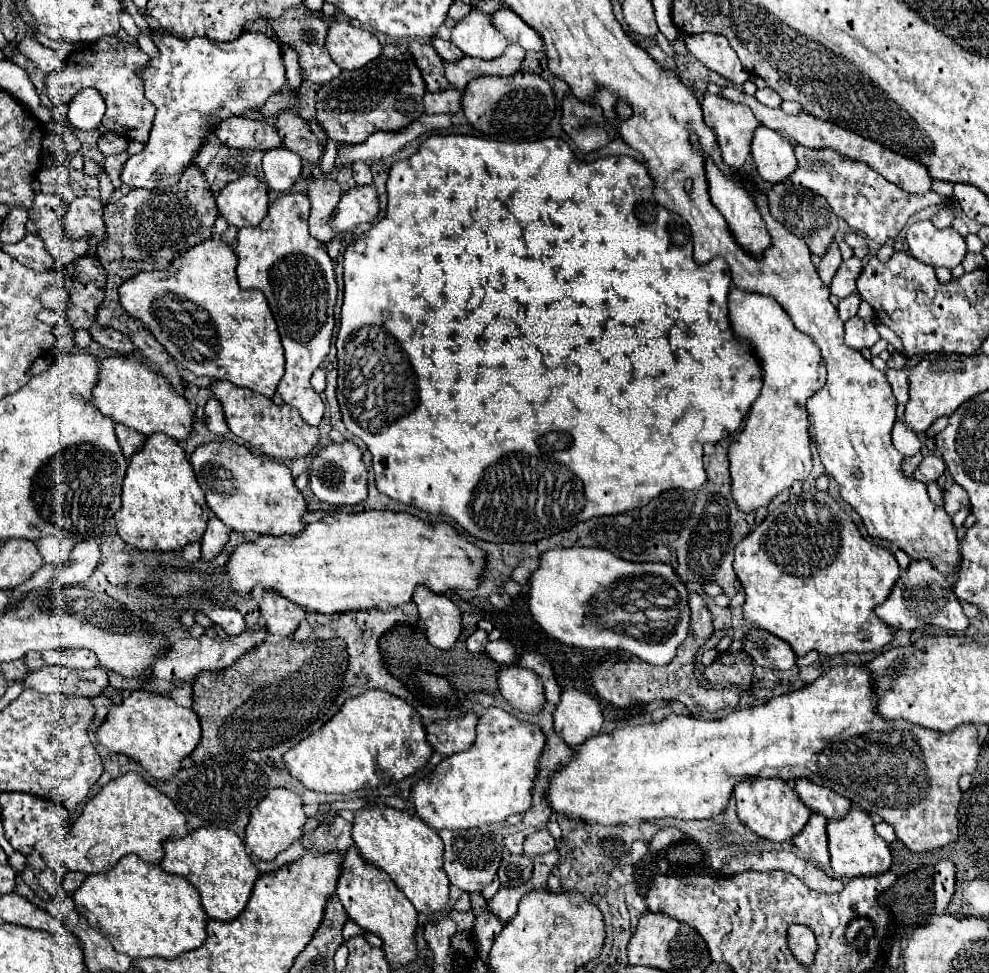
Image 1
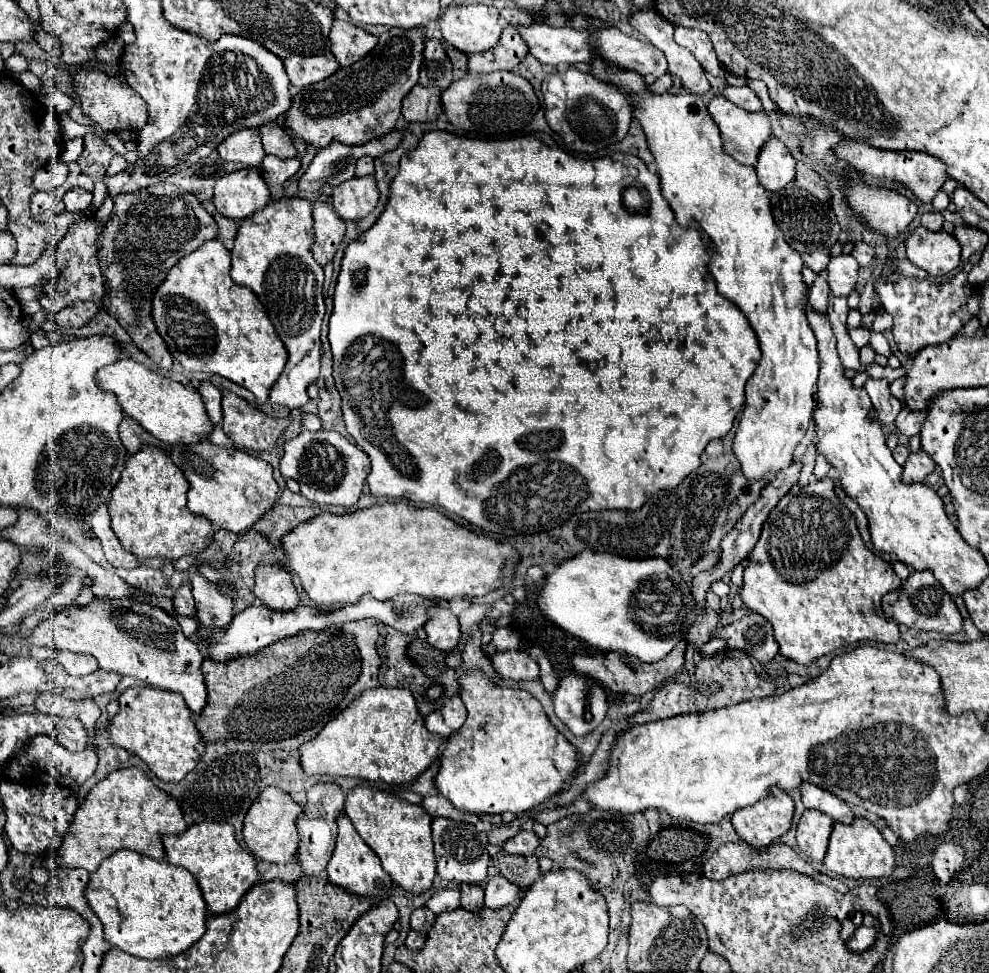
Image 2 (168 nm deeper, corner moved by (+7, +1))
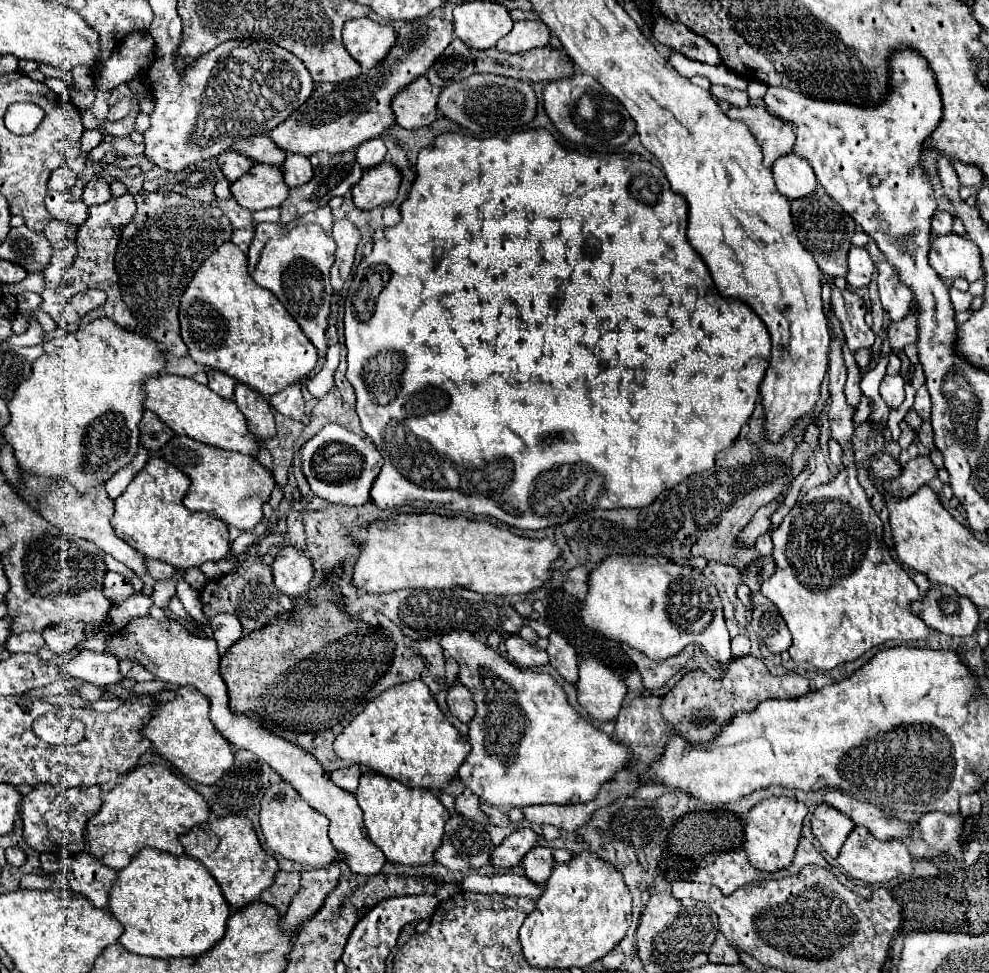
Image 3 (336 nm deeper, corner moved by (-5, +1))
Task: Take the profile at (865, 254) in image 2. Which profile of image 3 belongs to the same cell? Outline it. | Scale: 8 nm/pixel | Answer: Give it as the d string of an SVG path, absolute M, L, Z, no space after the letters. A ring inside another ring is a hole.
M886 259L876 265L876 271L878 271L876 281L878 281L878 291L880 291L880 301L886 313L890 315L890 319L900 321L902 317L908 315L914 293L906 285L902 285L902 281L898 279L898 273Z

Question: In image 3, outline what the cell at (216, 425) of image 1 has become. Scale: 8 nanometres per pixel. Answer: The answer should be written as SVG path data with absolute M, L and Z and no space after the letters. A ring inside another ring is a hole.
M208 371L208 379L210 379L208 387L210 387L216 395L220 395L220 397L224 397L224 399L232 399L232 391L234 391L234 385L236 385L232 377L228 377L228 375L222 373L222 371Z

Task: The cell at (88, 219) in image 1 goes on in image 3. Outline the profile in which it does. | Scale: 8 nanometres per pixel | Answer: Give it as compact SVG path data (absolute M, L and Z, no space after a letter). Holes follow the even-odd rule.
M98 179L86 183L84 193L82 193L82 201L84 201L88 207L92 207L92 205L102 205L102 203L106 203L108 199L110 199L110 187L108 187L108 183L98 181Z

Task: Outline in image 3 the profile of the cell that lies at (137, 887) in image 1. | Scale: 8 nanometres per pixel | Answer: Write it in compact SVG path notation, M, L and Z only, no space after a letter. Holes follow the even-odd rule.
M142 849L134 855L128 867L120 869L116 873L114 887L110 889L108 899L108 911L114 913L114 917L124 927L124 933L120 935L120 943L136 955L148 955L148 957L190 957L200 955L208 951L214 943L218 943L226 931L226 919L230 917L230 907L216 883L216 879L202 867L198 861L194 863L192 857L182 855L170 855L162 853L158 849Z

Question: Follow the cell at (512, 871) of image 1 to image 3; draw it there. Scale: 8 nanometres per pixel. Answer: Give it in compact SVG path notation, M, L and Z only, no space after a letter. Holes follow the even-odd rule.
M534 847L534 851L528 851L524 861L524 877L530 879L536 885L544 885L552 873L554 867L554 857L552 857L552 849L548 847Z

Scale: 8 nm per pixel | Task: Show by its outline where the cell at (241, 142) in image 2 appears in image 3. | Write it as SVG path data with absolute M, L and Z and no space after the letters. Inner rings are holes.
M230 149L224 151L222 155L218 155L216 159L230 183L236 181L238 177L242 177L254 165L254 163L250 163L250 159L246 159L244 155L238 155L238 151L230 151Z

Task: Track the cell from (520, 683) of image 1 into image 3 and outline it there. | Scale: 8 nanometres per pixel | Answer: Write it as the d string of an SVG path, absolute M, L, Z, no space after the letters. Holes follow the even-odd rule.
M510 635L506 639L506 649L508 649L508 659L520 669L534 669L548 663L546 651L524 641L520 635Z

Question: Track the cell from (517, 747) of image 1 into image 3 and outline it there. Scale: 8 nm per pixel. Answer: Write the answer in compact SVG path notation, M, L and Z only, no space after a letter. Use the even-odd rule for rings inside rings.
M452 631L440 641L443 652L460 665L458 679L474 693L476 715L470 721L468 741L472 745L464 763L458 769L462 783L476 793L484 803L494 807L528 807L544 803L586 803L592 801L602 787L610 781L618 769L622 769L630 757L628 747L616 743L606 733L586 723L566 701L562 687L548 675L530 669L518 669L498 651L482 645L474 633Z

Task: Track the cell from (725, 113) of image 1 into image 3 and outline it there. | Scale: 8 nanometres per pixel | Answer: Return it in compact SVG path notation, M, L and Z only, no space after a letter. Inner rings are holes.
M762 105L744 107L744 109L730 107L726 115L730 119L738 119L738 121L746 123L750 133L756 137L756 143L762 147L766 167L772 167L772 163L778 157L792 151L792 145L796 141L794 129L790 127L790 123L776 119L776 115L770 115L770 111L766 111L766 107L762 107Z

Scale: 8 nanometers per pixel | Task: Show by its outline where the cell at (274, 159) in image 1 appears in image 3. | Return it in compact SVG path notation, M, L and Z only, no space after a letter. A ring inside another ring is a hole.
M288 155L286 161L282 163L282 173L288 187L304 185L314 175L308 157L302 157L302 155Z

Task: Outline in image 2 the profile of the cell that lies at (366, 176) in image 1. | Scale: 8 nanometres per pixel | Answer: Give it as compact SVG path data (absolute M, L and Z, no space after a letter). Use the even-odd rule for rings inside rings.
M360 157L358 161L356 161L356 175L358 177L364 177L364 175L370 175L370 173L374 173L374 165L372 165L372 157Z

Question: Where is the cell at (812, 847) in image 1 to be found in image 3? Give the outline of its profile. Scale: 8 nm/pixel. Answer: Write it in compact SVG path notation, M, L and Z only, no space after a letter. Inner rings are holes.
M824 803L816 807L810 823L812 823L812 835L818 839L822 849L836 859L848 833L854 829L854 823L846 815L842 815L832 807L826 807Z

